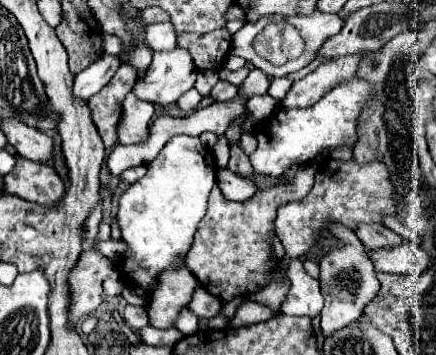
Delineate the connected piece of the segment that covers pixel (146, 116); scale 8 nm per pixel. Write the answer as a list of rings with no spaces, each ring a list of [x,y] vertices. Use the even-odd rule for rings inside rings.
[[[129,93],[121,105],[121,117],[117,127],[117,141],[119,143],[139,143],[147,137],[147,129],[155,107],[147,101],[137,99]]]

